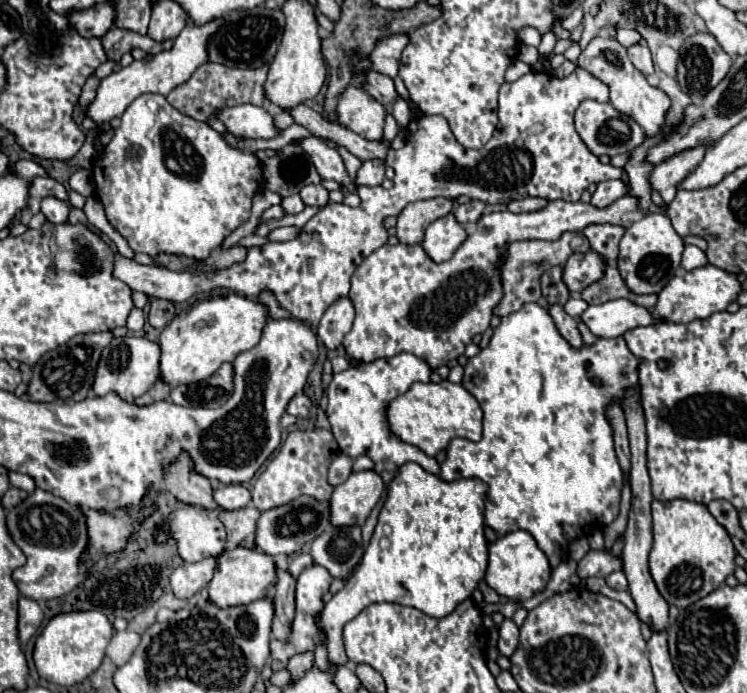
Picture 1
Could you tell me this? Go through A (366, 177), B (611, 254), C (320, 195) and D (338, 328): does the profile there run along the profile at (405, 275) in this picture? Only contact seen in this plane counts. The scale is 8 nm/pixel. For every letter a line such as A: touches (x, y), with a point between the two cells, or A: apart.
A: apart
B: touches (600, 223)
C: apart
D: touches (353, 320)

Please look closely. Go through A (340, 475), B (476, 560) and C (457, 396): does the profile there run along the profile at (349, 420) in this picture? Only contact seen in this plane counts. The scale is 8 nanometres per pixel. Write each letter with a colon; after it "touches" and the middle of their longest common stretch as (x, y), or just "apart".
A: touches (347, 454)
B: touches (419, 465)
C: touches (394, 433)

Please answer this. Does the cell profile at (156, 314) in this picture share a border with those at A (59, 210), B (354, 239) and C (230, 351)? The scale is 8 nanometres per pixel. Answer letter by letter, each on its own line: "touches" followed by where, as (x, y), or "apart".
A: apart
B: touches (164, 299)
C: touches (169, 322)

